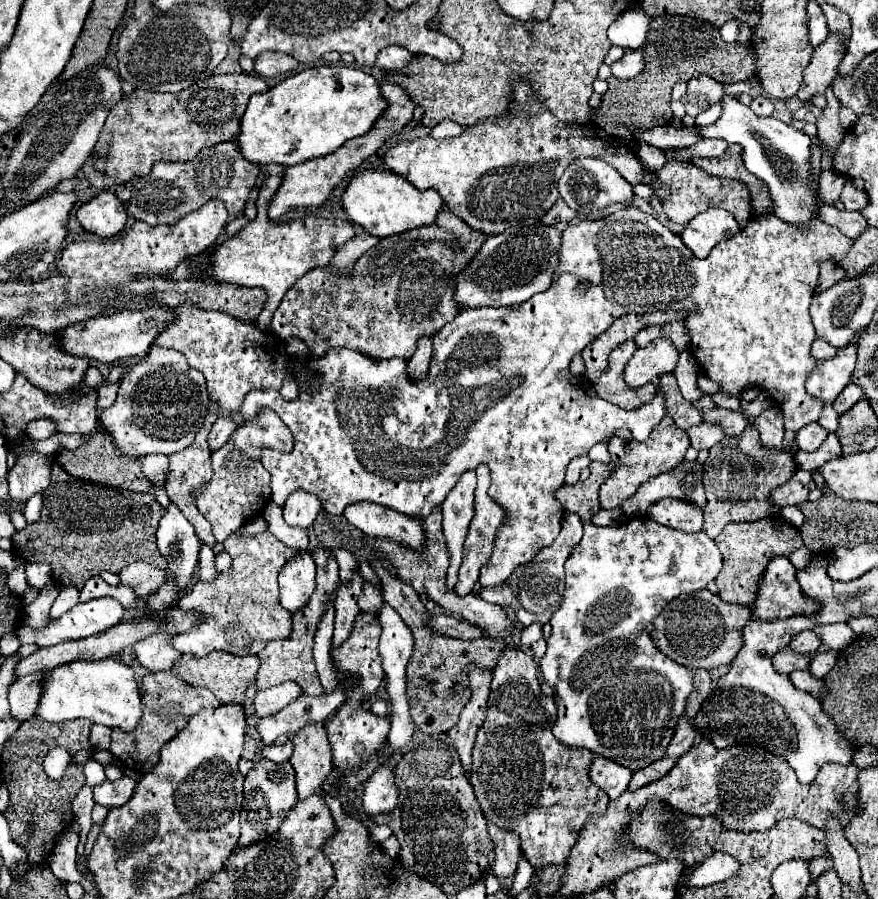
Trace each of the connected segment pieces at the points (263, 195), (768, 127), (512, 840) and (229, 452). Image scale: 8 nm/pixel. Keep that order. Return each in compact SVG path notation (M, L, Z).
M283 173L270 176L266 187L262 187L257 198L257 217L249 221L237 235L227 237L219 247L215 247L209 255L195 255L187 261L193 267L193 275L203 281L213 283L231 283L239 287L263 287L269 293L267 305L261 311L257 325L261 329L269 329L271 317L279 307L285 291L307 271L315 267L325 267L333 255L345 245L345 241L353 239L355 227L343 219L323 219L323 217L303 217L283 225L269 223L267 209L272 196L281 184Z
M723 95L721 117L707 127L693 125L701 139L723 139L737 143L743 149L743 163L749 173L761 179L771 189L773 213L795 227L809 227L819 219L819 181L811 177L811 139L801 129L795 129L773 117L759 117L751 107L741 105L733 95Z
M487 823L487 833L495 845L495 859L491 863L491 873L495 877L511 879L517 869L517 859L521 853L519 837L511 831L497 827L495 823Z
M261 409L255 419L243 421L233 431L229 441L211 455L213 477L193 497L195 497L195 507L213 525L213 535L217 541L223 541L227 535L237 531L237 527L261 515L263 507L271 501L271 483L269 483L271 475L261 465L263 447L279 449L283 453L293 451L293 435L285 427L285 423L281 423L281 419L273 409Z

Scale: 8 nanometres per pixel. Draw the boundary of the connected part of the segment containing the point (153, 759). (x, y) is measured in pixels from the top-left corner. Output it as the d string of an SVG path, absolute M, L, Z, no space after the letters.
M161 671L161 673L149 673L143 679L143 693L141 693L141 701L143 701L143 719L137 725L137 729L133 733L123 733L123 731L113 731L111 735L111 747L109 751L129 769L137 771L139 775L145 775L149 771L153 771L153 767L159 763L159 751L165 743L169 743L181 729L187 727L189 719L209 707L215 709L221 703L207 691L201 687L191 687L185 681L177 679L175 673L171 671Z

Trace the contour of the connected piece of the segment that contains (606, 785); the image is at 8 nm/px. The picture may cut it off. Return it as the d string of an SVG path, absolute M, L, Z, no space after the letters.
M595 757L591 771L589 771L593 783L597 783L601 789L607 791L609 799L617 799L629 785L633 771L625 769L605 757Z

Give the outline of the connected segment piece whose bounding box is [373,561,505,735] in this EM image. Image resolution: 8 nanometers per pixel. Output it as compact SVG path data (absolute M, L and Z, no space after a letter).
M379 561L373 563L375 573L379 575L383 583L383 599L385 603L393 605L397 613L405 619L409 629L415 637L415 651L411 655L411 661L407 663L407 697L409 697L409 713L415 721L417 729L427 735L439 735L449 731L457 725L461 709L471 699L469 689L469 667L477 665L485 671L493 671L497 661L501 659L505 647L497 643L495 639L475 639L475 641L463 641L453 639L447 635L441 635L433 631L429 623L429 611L419 599L419 593L413 591L413 587L399 581L393 573L381 569Z

